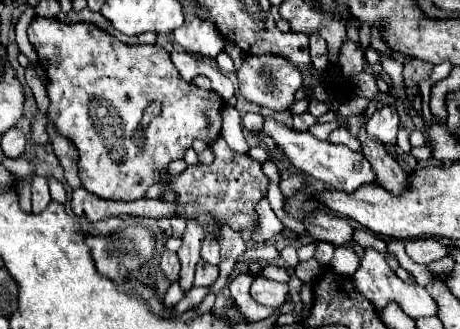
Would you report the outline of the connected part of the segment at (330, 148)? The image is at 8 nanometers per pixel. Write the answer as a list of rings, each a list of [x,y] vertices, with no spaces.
[[[267,116],[265,122],[263,122],[263,128],[261,132],[265,136],[269,136],[279,148],[281,152],[285,154],[285,158],[289,160],[289,164],[299,170],[299,172],[305,172],[321,182],[325,182],[329,188],[335,188],[335,190],[343,190],[343,192],[353,192],[357,190],[361,184],[365,182],[375,182],[377,176],[373,174],[367,158],[361,154],[361,152],[355,152],[351,150],[349,146],[343,146],[343,144],[333,144],[333,142],[327,142],[327,140],[319,140],[315,138],[313,134],[309,132],[299,132],[299,130],[293,130],[281,122],[277,122],[275,118]]]

